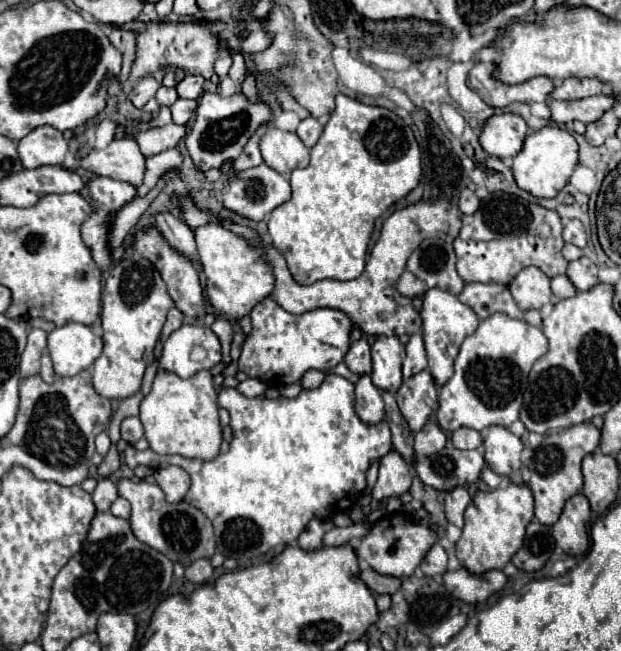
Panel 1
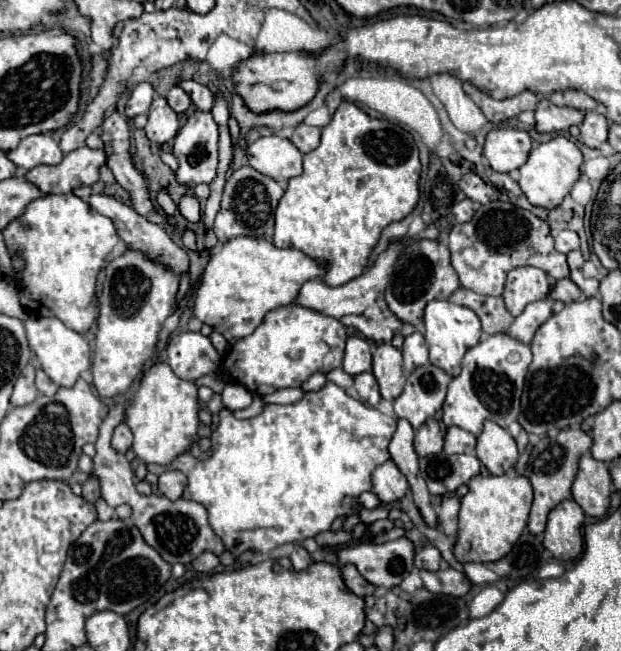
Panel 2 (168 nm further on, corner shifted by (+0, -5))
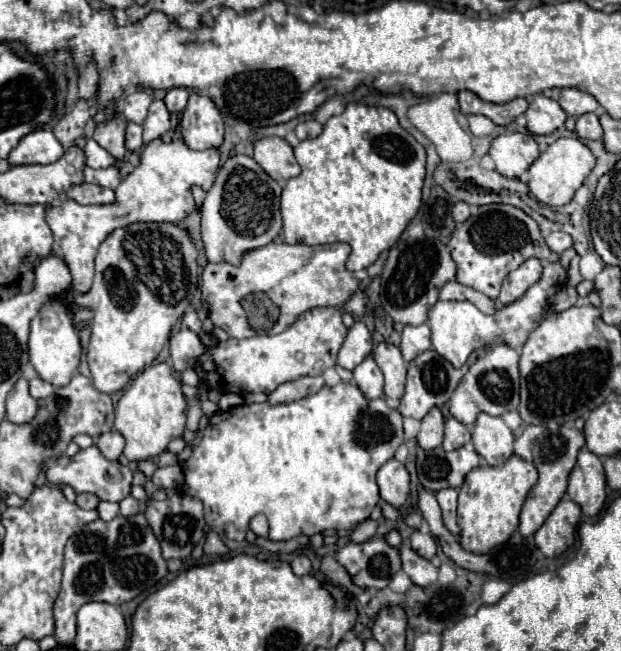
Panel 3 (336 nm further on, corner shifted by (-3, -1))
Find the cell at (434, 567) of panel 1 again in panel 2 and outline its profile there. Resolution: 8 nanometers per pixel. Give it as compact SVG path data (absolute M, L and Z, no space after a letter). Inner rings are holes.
M423 544L417 552L415 552L415 568L419 570L439 570L439 562L441 562L441 554L433 544Z

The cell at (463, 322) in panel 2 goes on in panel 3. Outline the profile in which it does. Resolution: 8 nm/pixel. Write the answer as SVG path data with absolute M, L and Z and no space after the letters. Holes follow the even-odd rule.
M558 262L556 264L546 264L542 278L516 304L502 306L500 312L496 312L496 316L484 316L472 302L444 302L444 300L438 300L430 308L430 314L428 314L428 326L432 330L434 350L442 358L446 358L454 368L462 368L466 364L470 352L478 346L492 348L498 342L504 342L512 348L522 346L524 340L528 338L528 332L532 332L532 328L536 328L536 324L542 320L544 304L546 304L548 296L558 292L562 278L564 278L564 284L566 284L566 270L562 270L562 266Z

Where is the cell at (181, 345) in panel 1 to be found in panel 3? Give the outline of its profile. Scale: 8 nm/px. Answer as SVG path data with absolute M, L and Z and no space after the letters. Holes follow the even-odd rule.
M182 328L170 338L170 358L174 370L178 372L184 372L186 368L194 366L204 352L206 346L200 342L200 336L188 328Z

